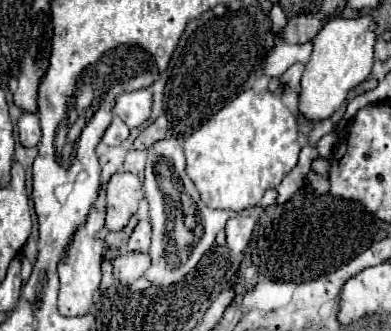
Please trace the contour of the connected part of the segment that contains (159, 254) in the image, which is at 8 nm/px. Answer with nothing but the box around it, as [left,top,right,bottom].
[144,137,234,285]

